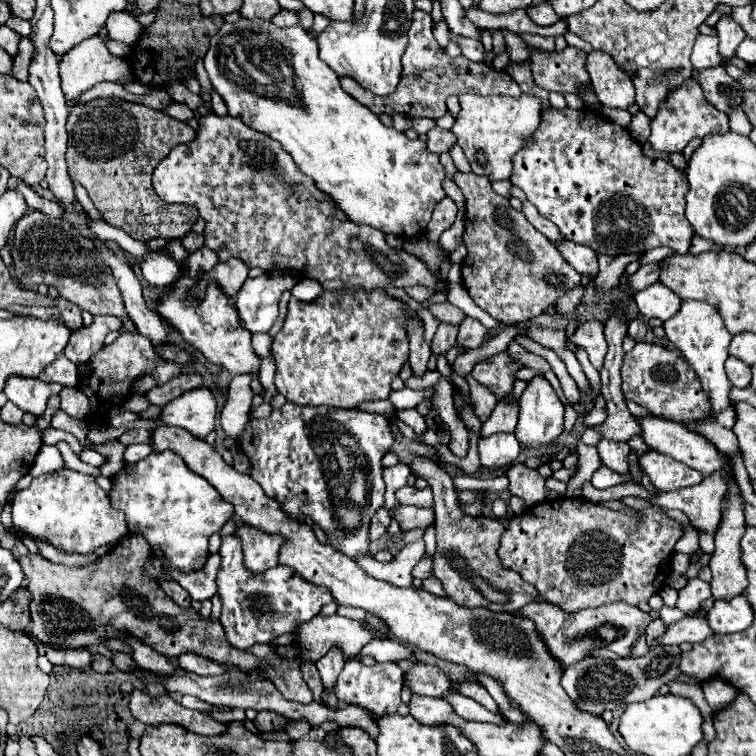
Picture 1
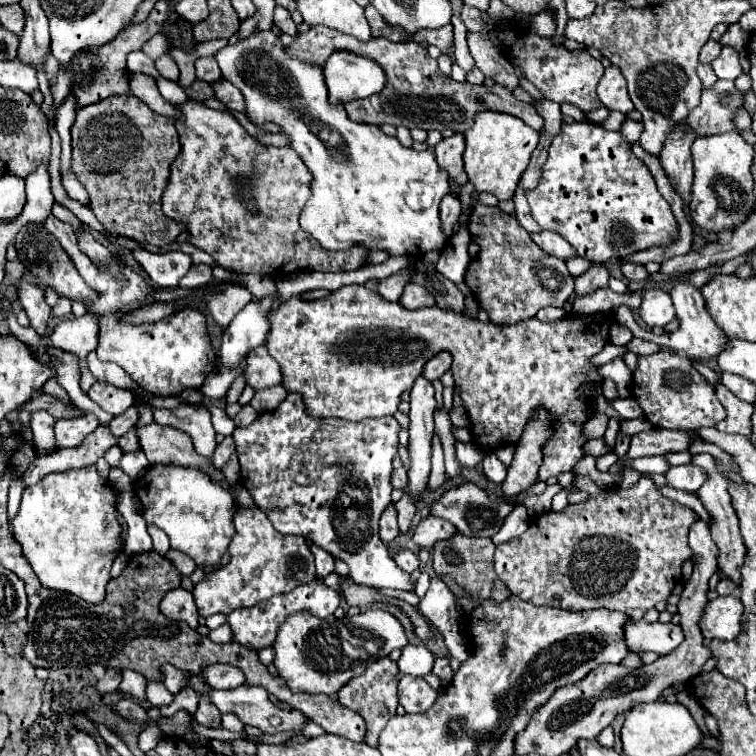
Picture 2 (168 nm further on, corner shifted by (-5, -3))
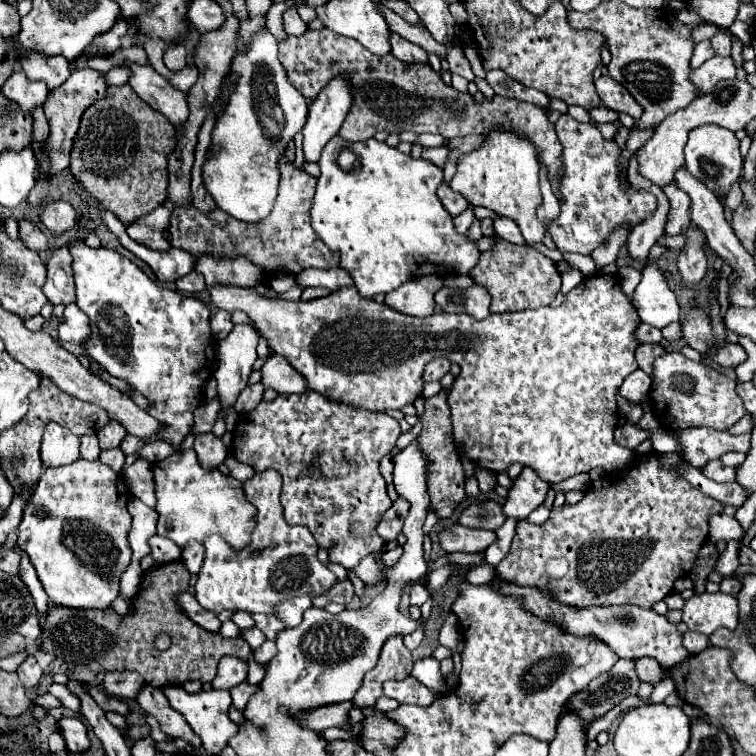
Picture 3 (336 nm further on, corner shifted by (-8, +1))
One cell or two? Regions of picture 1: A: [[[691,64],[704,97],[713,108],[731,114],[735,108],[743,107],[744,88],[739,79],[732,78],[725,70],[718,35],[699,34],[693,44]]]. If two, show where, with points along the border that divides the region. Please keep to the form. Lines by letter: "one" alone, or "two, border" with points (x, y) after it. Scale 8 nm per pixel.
A: two, border (724, 65), (709, 67), (696, 72)

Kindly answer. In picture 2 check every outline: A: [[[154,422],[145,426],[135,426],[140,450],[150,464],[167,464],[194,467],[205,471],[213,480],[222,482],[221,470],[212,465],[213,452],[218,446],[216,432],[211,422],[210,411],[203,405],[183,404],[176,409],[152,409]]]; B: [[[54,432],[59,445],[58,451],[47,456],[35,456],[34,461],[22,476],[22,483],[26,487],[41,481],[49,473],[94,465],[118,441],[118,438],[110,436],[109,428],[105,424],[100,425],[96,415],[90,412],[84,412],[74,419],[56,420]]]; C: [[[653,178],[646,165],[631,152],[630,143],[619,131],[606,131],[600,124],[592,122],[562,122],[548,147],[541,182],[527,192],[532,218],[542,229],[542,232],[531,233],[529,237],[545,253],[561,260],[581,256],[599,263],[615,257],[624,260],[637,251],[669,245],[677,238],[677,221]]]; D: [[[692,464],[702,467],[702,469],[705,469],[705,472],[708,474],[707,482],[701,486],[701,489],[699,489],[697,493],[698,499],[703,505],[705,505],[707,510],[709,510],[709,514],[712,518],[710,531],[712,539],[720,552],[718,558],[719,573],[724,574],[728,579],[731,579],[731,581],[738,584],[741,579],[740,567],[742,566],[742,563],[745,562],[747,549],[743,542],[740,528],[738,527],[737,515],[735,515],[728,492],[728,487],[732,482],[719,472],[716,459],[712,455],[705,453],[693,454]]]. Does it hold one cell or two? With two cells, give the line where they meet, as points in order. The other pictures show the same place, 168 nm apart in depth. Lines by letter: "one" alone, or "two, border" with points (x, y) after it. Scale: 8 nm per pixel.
A: two, border (154, 422), (182, 430), (191, 439), (192, 447), (211, 460)
B: two, border (99, 425), (77, 446), (59, 447)
C: two, border (542, 230), (547, 229), (556, 232), (569, 244), (577, 255)
D: one

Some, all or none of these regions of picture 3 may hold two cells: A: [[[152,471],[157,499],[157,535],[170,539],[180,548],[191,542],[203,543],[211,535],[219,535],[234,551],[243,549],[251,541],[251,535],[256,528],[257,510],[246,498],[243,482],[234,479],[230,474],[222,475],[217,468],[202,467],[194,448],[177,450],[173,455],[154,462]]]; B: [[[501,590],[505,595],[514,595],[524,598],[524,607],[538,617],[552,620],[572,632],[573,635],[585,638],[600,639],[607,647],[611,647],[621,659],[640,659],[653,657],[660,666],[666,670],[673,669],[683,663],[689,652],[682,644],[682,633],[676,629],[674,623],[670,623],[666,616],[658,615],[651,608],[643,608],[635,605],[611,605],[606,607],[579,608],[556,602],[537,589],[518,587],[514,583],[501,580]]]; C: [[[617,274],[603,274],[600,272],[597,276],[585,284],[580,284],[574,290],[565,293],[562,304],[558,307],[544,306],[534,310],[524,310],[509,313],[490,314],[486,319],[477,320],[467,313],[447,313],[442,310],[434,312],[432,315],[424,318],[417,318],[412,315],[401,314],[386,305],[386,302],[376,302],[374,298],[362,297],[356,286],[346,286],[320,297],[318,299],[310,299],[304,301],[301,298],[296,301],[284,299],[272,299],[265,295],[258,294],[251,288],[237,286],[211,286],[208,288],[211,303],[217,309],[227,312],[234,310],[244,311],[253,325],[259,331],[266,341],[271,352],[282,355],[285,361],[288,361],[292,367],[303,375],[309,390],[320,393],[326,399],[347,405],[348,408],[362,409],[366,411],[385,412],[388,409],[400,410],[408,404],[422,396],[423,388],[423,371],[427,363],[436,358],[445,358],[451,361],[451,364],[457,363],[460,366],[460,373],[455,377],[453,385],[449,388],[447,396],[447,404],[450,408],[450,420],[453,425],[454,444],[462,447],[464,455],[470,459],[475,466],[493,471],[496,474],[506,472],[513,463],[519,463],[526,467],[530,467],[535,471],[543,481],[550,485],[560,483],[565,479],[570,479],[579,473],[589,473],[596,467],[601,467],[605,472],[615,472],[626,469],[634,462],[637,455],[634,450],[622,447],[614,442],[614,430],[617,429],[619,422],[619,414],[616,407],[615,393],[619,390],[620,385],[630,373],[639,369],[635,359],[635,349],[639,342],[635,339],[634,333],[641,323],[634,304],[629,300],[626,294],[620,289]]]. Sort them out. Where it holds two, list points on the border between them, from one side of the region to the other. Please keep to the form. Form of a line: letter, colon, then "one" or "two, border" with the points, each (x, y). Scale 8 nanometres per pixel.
A: one
B: one
C: one

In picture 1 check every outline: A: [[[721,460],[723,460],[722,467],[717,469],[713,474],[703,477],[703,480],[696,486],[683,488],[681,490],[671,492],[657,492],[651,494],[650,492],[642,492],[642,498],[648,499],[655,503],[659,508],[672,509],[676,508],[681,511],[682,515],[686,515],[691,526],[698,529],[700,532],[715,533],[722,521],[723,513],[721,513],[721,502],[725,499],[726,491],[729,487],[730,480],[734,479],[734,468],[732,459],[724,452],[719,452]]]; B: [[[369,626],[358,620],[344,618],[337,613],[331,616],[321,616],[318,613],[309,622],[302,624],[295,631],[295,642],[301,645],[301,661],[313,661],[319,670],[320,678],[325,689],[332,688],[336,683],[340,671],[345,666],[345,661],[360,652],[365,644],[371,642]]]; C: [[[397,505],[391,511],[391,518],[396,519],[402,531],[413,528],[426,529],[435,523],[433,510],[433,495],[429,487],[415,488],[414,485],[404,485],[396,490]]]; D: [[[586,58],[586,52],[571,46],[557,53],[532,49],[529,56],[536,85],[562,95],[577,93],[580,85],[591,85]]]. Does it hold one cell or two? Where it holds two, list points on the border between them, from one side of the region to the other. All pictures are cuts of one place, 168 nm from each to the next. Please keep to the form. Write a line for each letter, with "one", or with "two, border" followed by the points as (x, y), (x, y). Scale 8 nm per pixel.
A: one
B: two, border (345, 660), (342, 650), (334, 644), (315, 663)
C: two, border (399, 504), (416, 505), (432, 508)
D: one

